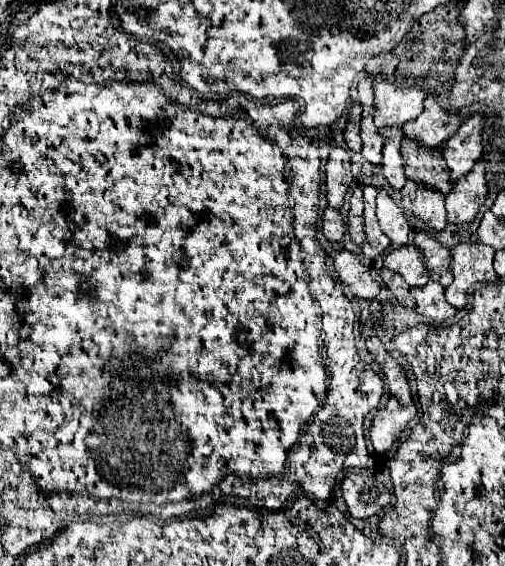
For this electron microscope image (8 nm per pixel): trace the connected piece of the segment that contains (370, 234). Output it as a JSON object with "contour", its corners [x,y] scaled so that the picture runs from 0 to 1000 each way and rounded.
{"contour":[[[721,329],[721,431],[717,431],[717,452],[725,459],[745,456],[749,449],[764,445],[772,435],[772,424],[752,410],[749,389],[745,389],[745,346],[749,332],[741,329]]]}

